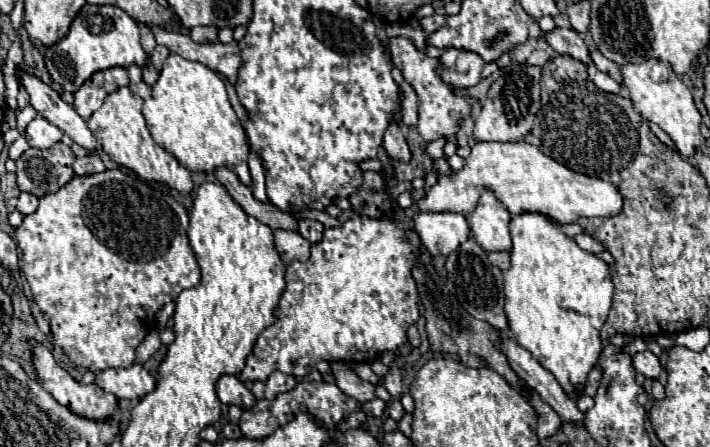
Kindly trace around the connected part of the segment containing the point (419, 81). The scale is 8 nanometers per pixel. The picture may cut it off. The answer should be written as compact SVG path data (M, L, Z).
M401 37L389 39L389 49L391 49L393 65L401 71L403 79L417 93L417 105L419 105L419 123L417 123L417 129L419 129L421 137L429 143L429 141L439 139L439 137L451 137L451 135L455 135L457 123L461 123L469 115L473 101L453 95L453 89L447 83L443 83L441 77L435 71L437 59L429 59L423 51L419 51L407 39L401 39Z

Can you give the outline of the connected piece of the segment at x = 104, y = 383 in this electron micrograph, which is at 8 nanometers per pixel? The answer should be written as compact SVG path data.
M133 363L127 369L105 369L95 381L103 391L113 393L119 399L141 399L157 385L157 377L141 363Z

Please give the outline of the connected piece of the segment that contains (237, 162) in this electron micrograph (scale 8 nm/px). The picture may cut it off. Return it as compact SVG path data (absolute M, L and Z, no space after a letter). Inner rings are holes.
M171 53L161 69L157 83L151 87L151 99L145 101L143 115L145 115L149 133L155 139L155 143L161 145L165 151L173 153L177 157L177 161L181 165L185 165L187 169L207 173L215 167L229 167L233 173L237 173L237 177L243 183L247 183L247 185L251 183L251 175L249 175L249 167L247 167L247 155L249 155L247 137L245 137L239 117L235 115L235 111L229 103L225 83L215 71L207 69L201 63L193 63L193 61L187 61L187 59Z

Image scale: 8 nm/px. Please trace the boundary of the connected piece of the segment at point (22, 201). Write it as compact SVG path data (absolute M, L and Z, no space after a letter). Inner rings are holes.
M21 193L19 201L17 201L17 211L21 211L23 215L29 215L37 209L37 197L33 193Z

